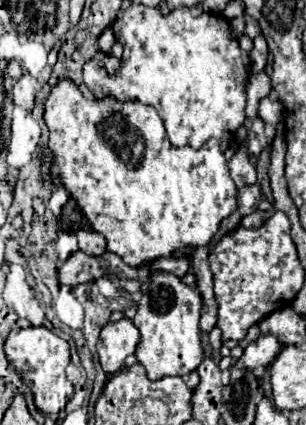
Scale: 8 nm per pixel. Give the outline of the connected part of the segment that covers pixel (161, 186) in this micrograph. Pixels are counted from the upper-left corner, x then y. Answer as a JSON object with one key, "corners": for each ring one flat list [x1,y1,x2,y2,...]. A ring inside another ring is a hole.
{"corners":[[62,79,48,97,44,119,50,129,48,145,56,155,52,161,52,177,62,181,78,201,92,229,106,237,108,251,120,255,124,263,132,267,160,257,170,257,186,245,208,245,218,231,220,221,236,209,236,185,218,141,208,139,200,149,170,145,166,129,160,123,156,109,150,105,140,101,118,103,110,97,88,101,72,81],[110,115,122,117,120,127,102,129,102,123]]}

